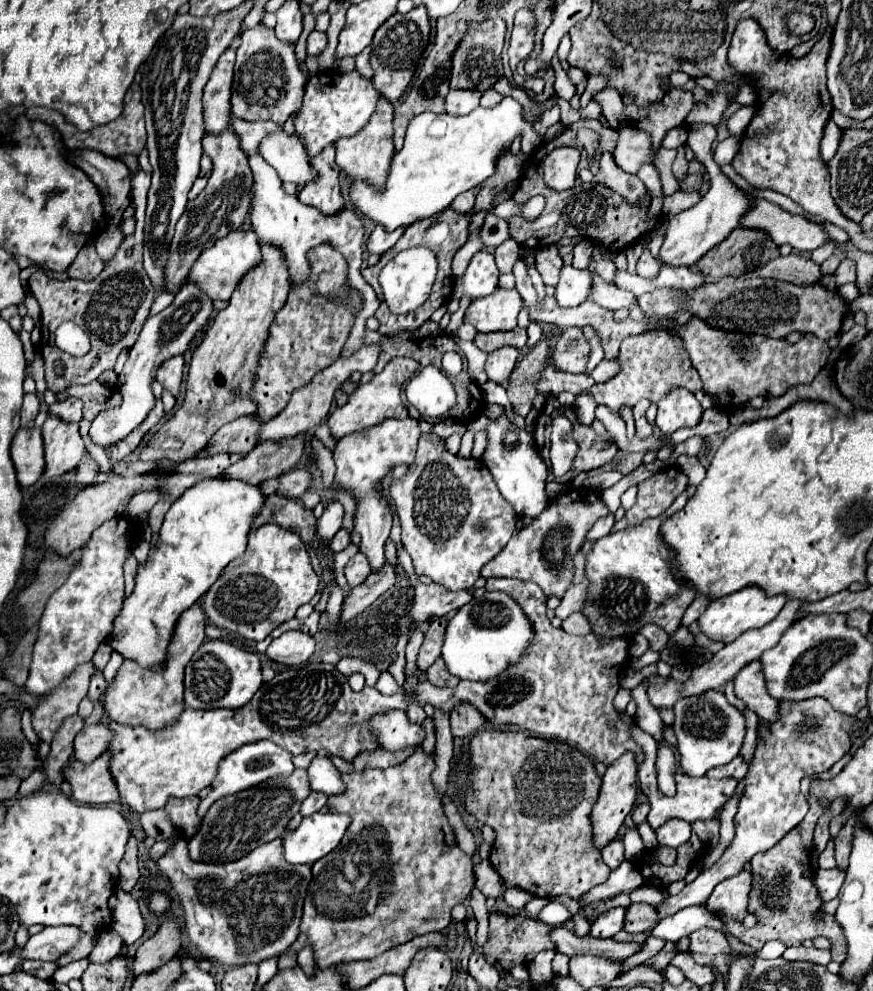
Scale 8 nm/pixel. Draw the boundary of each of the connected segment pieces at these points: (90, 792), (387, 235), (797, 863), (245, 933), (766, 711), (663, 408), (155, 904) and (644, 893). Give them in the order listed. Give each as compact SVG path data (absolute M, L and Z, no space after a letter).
M108 751L88 765L74 759L64 767L64 779L72 785L72 797L76 801L92 805L120 801L116 781L110 775L110 761L112 755Z
M376 225L376 229L372 231L372 235L370 235L368 241L366 241L366 249L368 249L370 253L378 253L378 255L386 253L386 251L392 249L394 243L402 237L404 229L406 229L406 227L400 227L400 229L396 229L396 231L384 231L384 227Z
M809 777L801 781L801 791L807 796L808 803L810 803L810 811L804 817L804 821L792 831L788 831L788 835L784 835L784 839L780 839L772 849L768 849L766 853L754 855L750 861L752 873L764 877L762 891L754 891L752 887L750 905L748 905L748 911L758 915L760 919L758 925L754 929L744 929L740 923L732 919L724 919L724 921L730 933L734 933L742 943L752 945L754 949L760 949L766 941L772 941L772 939L782 941L786 947L794 947L794 945L802 945L802 941L813 940L818 935L824 935L832 941L832 959L840 963L840 959L844 961L846 957L846 943L844 943L840 925L836 923L834 915L824 915L822 919L814 919L814 913L820 911L822 901L812 881L814 871L810 867L808 853L812 853L812 831L816 827L818 817L822 815L822 807L814 797L810 797L810 781Z
M174 839L172 849L162 855L160 871L170 879L178 901L184 911L186 931L190 945L194 945L208 961L226 967L238 967L246 963L260 963L270 957L284 953L298 937L302 903L306 897L308 883L312 879L310 865L292 865L282 857L280 839L256 847L244 859L226 865L206 865L194 863L188 857L188 847L184 839Z
M760 661L748 663L736 677L734 677L734 693L740 697L760 719L776 721L778 719L778 703L768 695L764 683L764 671L760 671Z
M684 387L672 389L664 399L658 401L656 425L662 435L674 433L680 427L694 427L702 417L702 407L694 393Z
M154 893L152 899L150 899L150 909L154 913L162 913L164 909L170 907L170 897L168 895L162 895L162 893Z
M645 885L633 890L629 896L633 903L645 902L656 906L667 898L668 893L666 892L666 889L660 889L652 885Z

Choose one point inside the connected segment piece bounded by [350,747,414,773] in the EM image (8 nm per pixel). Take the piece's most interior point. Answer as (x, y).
(379, 758)

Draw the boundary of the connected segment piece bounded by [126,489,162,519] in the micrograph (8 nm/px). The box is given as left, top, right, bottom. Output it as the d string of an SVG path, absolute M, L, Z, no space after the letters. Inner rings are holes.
M156 489L156 491L136 493L136 495L130 499L128 507L126 507L126 517L128 517L128 519L134 519L134 517L138 517L140 513L148 513L160 499L162 499L162 493L160 493L158 489Z

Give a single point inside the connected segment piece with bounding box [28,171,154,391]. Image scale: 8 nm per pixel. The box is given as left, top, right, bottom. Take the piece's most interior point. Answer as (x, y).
(112, 309)

